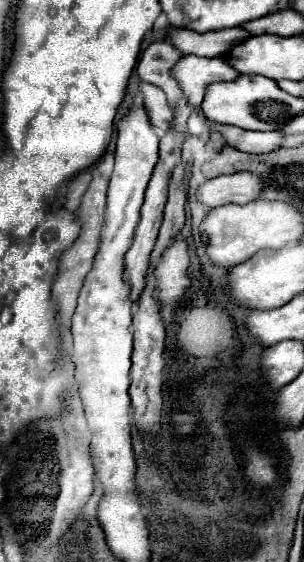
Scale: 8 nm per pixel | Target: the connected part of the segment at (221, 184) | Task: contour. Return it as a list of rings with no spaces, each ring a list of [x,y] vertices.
[[[252,172],[218,176],[198,188],[198,198],[208,208],[224,204],[248,204],[262,194],[262,180]]]

